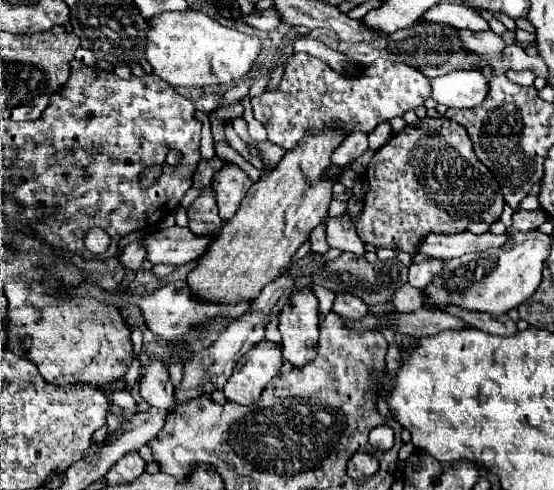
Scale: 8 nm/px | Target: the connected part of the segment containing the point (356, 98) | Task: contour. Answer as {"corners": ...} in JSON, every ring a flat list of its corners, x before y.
{"corners":[[296,52,286,62,280,88,252,98,252,110,254,118,266,126,268,140,284,150,290,150,298,144,306,130,322,130,324,126,338,124,348,132,372,132,380,122,388,122,416,110,430,98,430,94,430,78,402,62,378,58,372,64,372,72,368,70,358,78,346,78,334,72,324,60]]}

